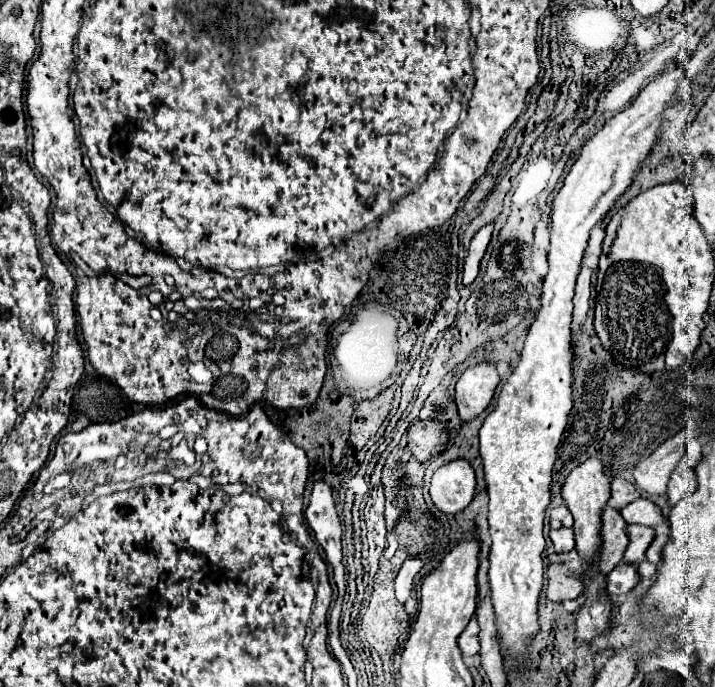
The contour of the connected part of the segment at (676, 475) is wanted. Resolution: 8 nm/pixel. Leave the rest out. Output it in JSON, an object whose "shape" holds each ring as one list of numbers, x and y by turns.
{"shape":[[675,468,673,474,671,474,671,480,669,480,669,486,667,486,667,496,669,496,669,502,671,504,677,504,683,500,683,496,691,494,691,490,697,486,697,476,695,476,695,470,689,468,689,470,681,470,681,468]]}

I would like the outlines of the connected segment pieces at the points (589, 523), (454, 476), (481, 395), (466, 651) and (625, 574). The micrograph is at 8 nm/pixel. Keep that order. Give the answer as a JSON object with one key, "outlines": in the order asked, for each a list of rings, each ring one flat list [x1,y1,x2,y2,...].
{"outlines":[[[589,458,583,464,579,464,565,480,563,488,561,488,561,496,567,502,571,514,573,514,573,532,575,532,575,550,583,556,583,558,595,558,593,554,597,554,597,546,599,546,599,528,601,528,601,512,603,506,607,504,607,500,611,498,611,478,605,474,603,470,603,462,599,458]],[[453,460,441,466,431,480,433,504,443,514,463,512,475,498,475,472,467,460]],[[477,364,461,374,455,388,461,422,469,422,489,408,497,384,499,374,493,364]],[[473,618,469,622,469,626,465,628,465,632,459,636,459,648,461,648,461,654,463,656,475,656,479,652,479,624,477,620]],[[621,562,613,572,607,574,607,592,611,596,629,594,637,586,637,582,639,582,637,568]]]}

